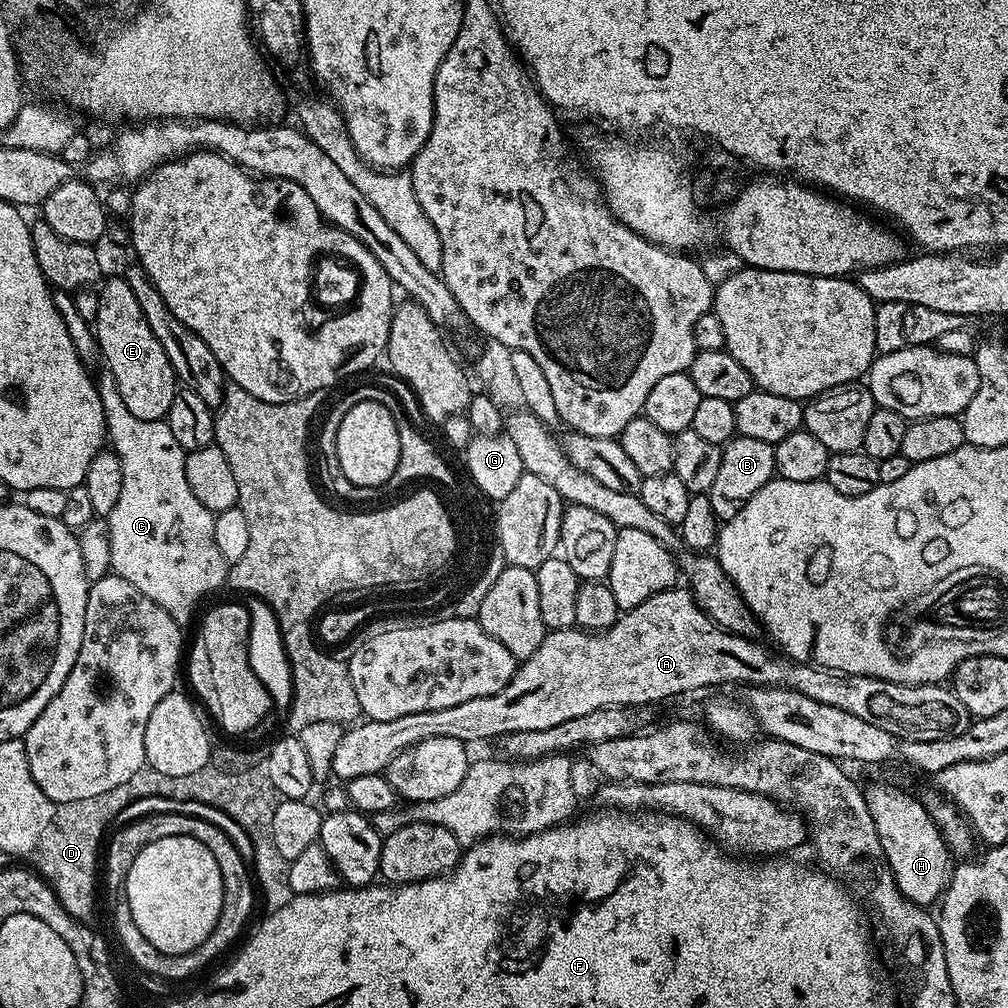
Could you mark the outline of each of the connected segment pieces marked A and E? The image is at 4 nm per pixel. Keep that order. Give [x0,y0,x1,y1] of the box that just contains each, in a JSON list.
[[331,587,970,782],[94,274,178,420]]

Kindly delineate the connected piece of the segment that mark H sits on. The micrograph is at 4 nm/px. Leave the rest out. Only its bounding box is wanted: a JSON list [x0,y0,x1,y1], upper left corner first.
[863,784,950,905]

